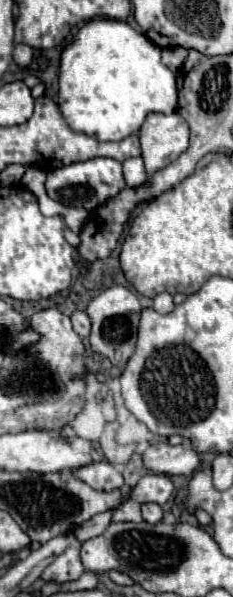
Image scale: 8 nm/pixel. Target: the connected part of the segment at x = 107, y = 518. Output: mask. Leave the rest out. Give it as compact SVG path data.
M107 511L105 515L95 515L93 519L81 523L81 527L77 527L73 531L73 535L75 535L75 539L79 543L85 543L85 541L89 541L93 537L99 537L109 523L111 523L111 511Z

